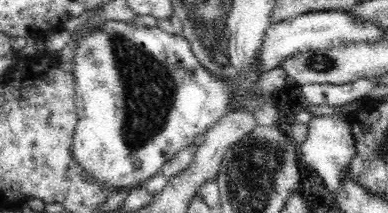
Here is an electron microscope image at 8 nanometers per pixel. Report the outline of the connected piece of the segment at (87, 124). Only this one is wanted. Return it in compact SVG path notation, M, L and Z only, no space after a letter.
M110 20L102 28L96 28L78 40L73 60L78 107L73 156L83 170L84 179L90 179L112 192L126 187L141 187L144 180L160 174L166 162L230 110L230 102L234 98L234 81L218 78L206 71L206 67L192 55L192 47L186 38L167 34L158 27Z

